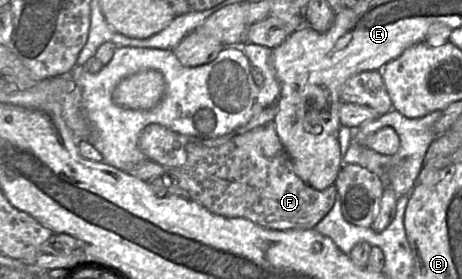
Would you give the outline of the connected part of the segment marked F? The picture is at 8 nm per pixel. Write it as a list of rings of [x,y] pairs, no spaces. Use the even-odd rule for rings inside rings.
[[[273,121],[237,135],[221,146],[206,147],[202,144],[189,143],[186,151],[187,160],[181,167],[167,168],[146,159],[137,165],[132,173],[145,181],[166,172],[175,174],[181,186],[187,191],[188,199],[201,204],[210,212],[227,218],[243,217],[273,230],[312,229],[331,210],[337,198],[337,189],[334,184],[325,190],[316,190],[306,185],[296,175]]]

